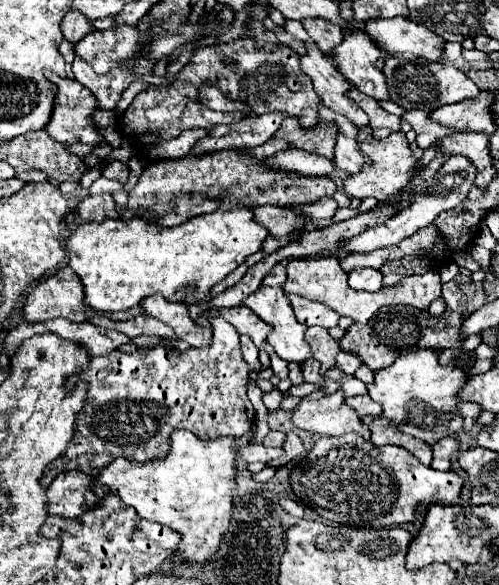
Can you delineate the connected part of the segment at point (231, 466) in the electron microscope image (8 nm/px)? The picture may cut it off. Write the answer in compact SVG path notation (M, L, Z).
M173 431L171 453L161 461L137 465L123 457L109 463L97 477L109 493L117 495L125 505L133 507L139 517L157 521L181 535L177 551L185 563L201 563L209 559L231 519L231 493L235 487L235 447L229 437L201 439L191 431Z

